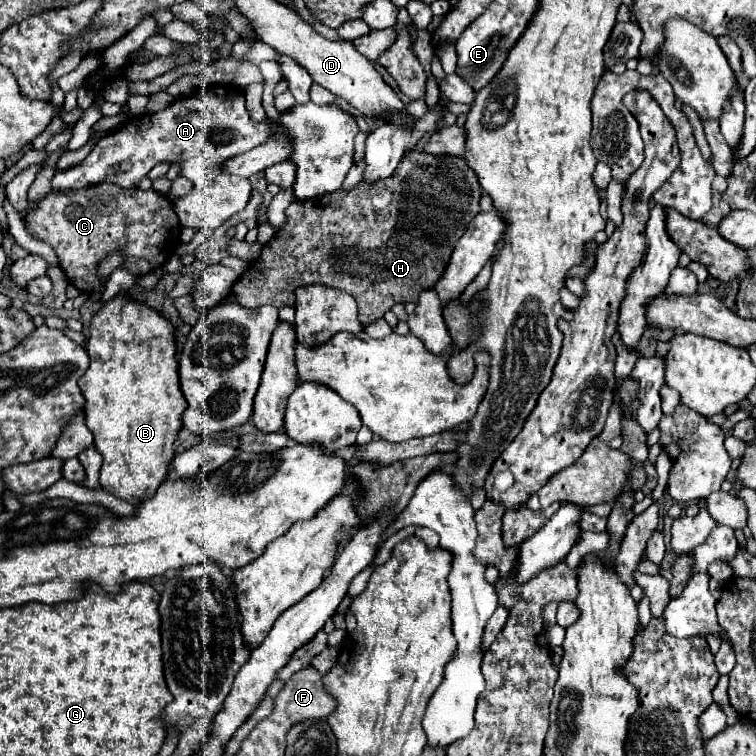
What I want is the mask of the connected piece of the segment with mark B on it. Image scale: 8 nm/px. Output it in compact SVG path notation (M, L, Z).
M117 294L91 318L91 336L87 338L87 352L91 366L79 380L85 398L85 420L95 436L95 448L103 456L101 486L115 496L135 502L153 494L167 476L167 466L175 458L175 440L181 430L181 414L187 408L185 396L177 380L175 360L175 328L157 310L141 304L127 294Z

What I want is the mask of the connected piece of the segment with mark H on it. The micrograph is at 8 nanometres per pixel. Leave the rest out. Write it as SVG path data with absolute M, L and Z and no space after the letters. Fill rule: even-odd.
M413 150L389 178L377 180L375 184L357 184L357 188L347 194L337 190L323 198L311 198L307 202L295 200L287 206L287 226L261 248L259 260L251 264L251 276L239 276L223 302L235 300L251 310L267 304L275 308L295 306L295 290L299 286L327 284L351 294L359 306L359 322L369 326L383 318L395 304L417 304L419 294L443 276L457 238L463 236L467 224L479 212L479 198L481 186L477 174L463 158L433 156Z

